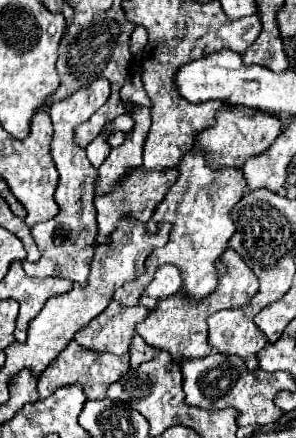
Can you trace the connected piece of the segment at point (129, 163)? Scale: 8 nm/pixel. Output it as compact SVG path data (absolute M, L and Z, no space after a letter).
M134 105L132 119L136 121L136 125L126 135L126 141L120 147L112 149L98 169L94 189L96 195L112 193L118 187L120 179L124 179L132 169L142 165L142 147L150 129L150 109Z

